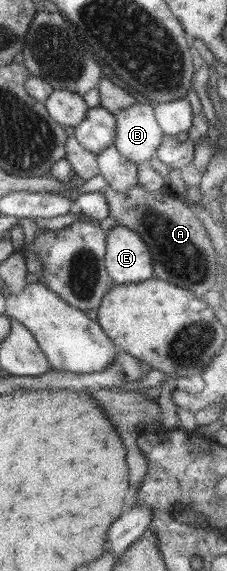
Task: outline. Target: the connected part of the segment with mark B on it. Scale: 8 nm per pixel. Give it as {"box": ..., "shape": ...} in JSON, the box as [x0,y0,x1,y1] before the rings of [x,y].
{"box":[113,103,162,165],"shape":[[[133,103],[114,114],[116,118],[115,138],[113,145],[121,156],[124,156],[129,162],[135,165],[149,162],[151,156],[156,154],[157,147],[162,141],[162,130],[154,117],[154,104]]]}

